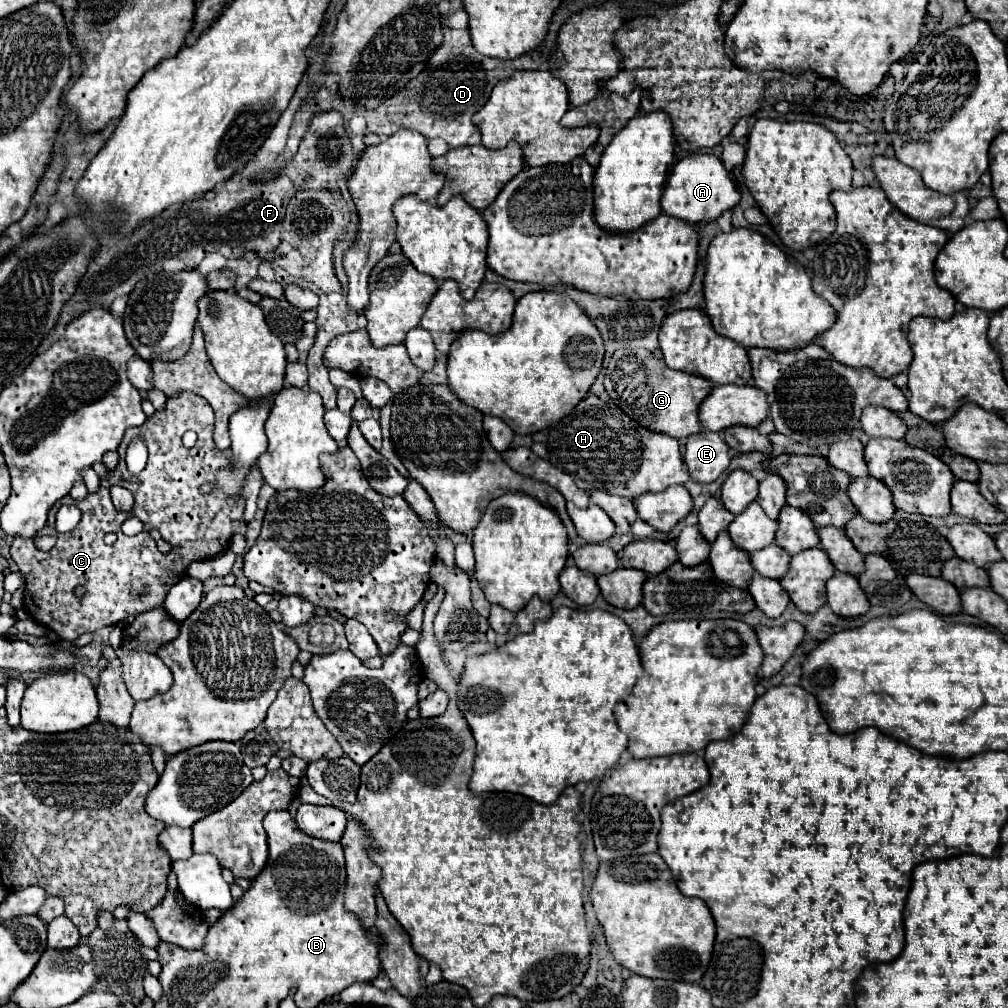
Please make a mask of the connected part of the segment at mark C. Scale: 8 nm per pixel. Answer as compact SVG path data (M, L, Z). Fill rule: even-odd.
M180 393L168 399L166 407L162 411L156 411L152 419L148 419L142 427L136 429L128 429L124 435L124 441L120 443L120 463L114 471L110 471L108 479L102 481L98 493L88 495L84 501L74 501L70 495L62 497L60 501L56 501L48 513L48 521L46 525L36 533L38 537L44 535L54 535L56 537L56 545L50 551L40 551L34 543L34 539L22 539L16 537L12 547L10 547L10 557L14 559L14 563L18 565L20 573L26 575L26 591L24 591L24 609L28 611L28 615L32 615L32 619L40 625L46 625L50 629L54 629L62 639L74 641L78 639L82 633L90 633L96 629L102 629L106 625L116 625L124 619L128 619L128 615L138 615L142 611L150 611L154 607L158 607L166 593L170 591L172 585L176 585L182 577L186 577L186 569L192 561L198 559L208 559L214 553L222 553L226 551L230 539L236 533L246 533L246 521L242 517L244 511L244 497L236 497L236 499L228 499L224 493L220 491L212 491L208 495L204 495L200 491L200 487L204 483L212 483L214 481L214 473L220 467L228 467L230 461L224 457L224 453L214 445L212 441L212 429L214 429L214 413L212 407L208 405L208 401L204 401L202 397L194 395L194 393ZM192 429L198 433L198 443L192 449L186 449L182 445L182 435ZM134 437L142 437L146 447L148 447L148 465L140 475L132 475L126 469L124 463L124 455L126 455L126 447ZM112 485L120 485L126 487L128 491L132 491L134 495L134 509L132 513L120 513L114 509L112 499L110 499L110 487ZM64 503L74 503L80 511L82 511L82 519L80 523L68 531L68 533L58 533L54 523L56 523L56 513ZM128 517L138 517L144 525L144 529L134 535L134 537L126 537L122 533L122 523ZM150 529L158 529L162 539L168 541L172 547L170 553L160 553L156 547L156 541L150 535ZM114 531L118 535L118 541L114 545L106 545L104 543L104 535ZM76 585L84 585L86 587L86 595L82 599L74 597L74 587ZM136 589L140 593L138 601L130 599L130 591Z

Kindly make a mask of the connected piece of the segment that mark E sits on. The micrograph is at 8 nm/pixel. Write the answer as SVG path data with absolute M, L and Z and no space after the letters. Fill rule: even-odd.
M700 431L686 441L684 463L698 483L712 483L730 465L730 447L714 431Z

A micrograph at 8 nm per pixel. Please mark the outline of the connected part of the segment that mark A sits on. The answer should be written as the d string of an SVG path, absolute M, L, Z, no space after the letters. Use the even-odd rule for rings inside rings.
M694 153L678 161L668 177L662 195L662 211L688 223L702 223L718 219L726 209L736 207L740 193L736 191L733 174L724 167L720 157L712 153Z

